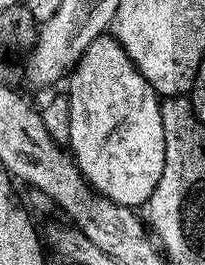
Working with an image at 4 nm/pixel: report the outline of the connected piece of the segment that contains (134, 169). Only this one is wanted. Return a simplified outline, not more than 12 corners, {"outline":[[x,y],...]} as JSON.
{"outline":[[112,34],[69,73],[68,151],[137,209],[164,172],[160,94]]}

